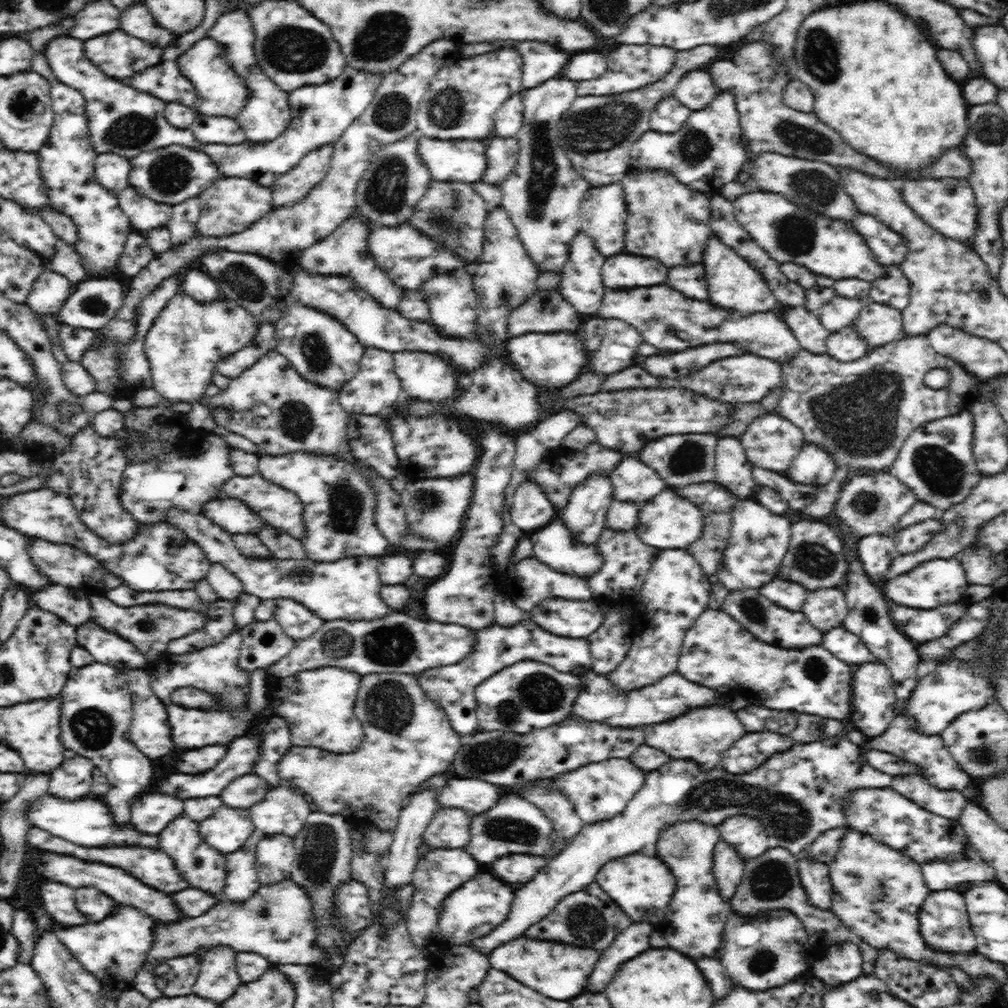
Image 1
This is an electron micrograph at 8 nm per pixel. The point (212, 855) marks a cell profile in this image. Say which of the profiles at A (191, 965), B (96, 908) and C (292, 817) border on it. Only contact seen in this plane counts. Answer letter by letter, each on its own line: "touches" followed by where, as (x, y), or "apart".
A: apart
B: apart
C: apart

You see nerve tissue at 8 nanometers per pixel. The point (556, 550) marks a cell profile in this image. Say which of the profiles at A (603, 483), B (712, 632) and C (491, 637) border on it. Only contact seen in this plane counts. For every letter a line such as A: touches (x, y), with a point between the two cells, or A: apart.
A: touches (574, 533)
B: apart
C: apart

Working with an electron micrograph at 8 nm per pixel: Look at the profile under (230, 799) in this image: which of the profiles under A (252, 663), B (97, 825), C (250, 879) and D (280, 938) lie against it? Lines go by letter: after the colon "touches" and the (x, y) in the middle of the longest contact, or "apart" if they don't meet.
A: apart
B: apart
C: apart
D: apart

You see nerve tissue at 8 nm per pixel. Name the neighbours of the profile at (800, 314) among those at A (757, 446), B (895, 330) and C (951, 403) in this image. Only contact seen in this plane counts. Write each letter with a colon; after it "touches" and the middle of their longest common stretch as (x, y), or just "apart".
A: apart
B: apart
C: touches (813, 353)

